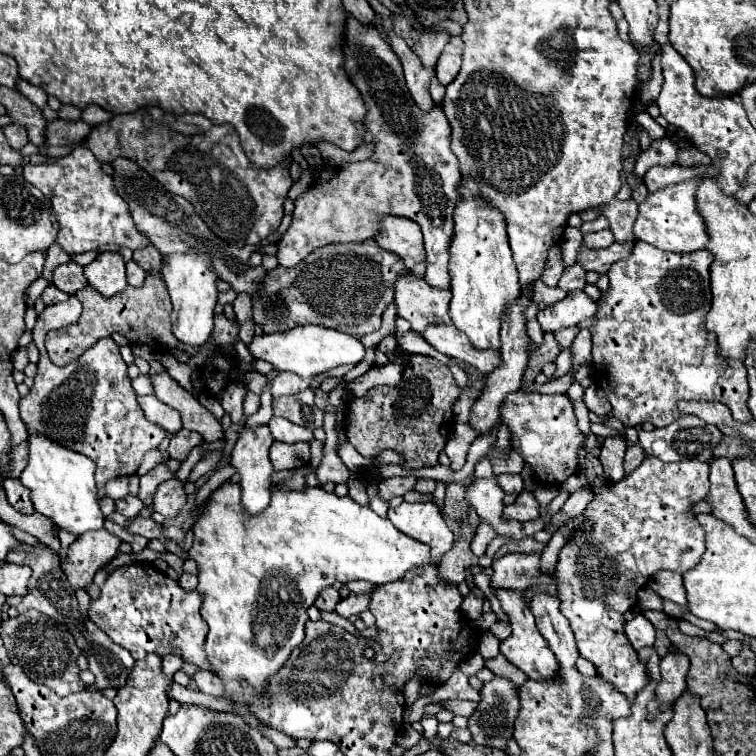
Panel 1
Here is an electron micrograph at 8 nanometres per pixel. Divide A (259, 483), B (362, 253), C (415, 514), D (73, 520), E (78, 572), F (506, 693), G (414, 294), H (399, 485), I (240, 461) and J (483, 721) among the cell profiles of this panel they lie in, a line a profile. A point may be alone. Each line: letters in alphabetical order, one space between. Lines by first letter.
A I
B
C
D
E
F J
G
H

